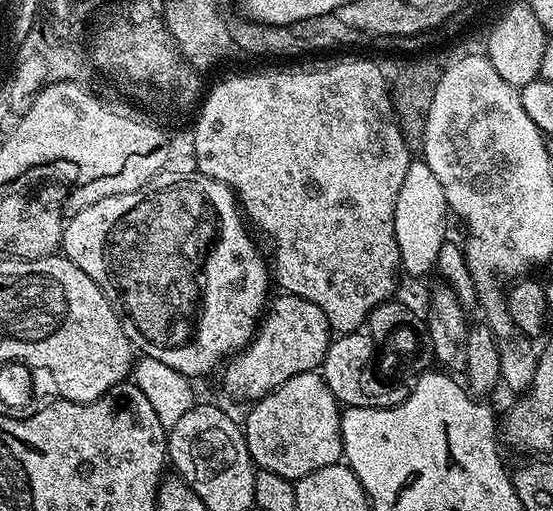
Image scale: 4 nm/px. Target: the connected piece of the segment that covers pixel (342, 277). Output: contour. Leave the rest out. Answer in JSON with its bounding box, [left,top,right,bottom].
[192,57,410,335]

